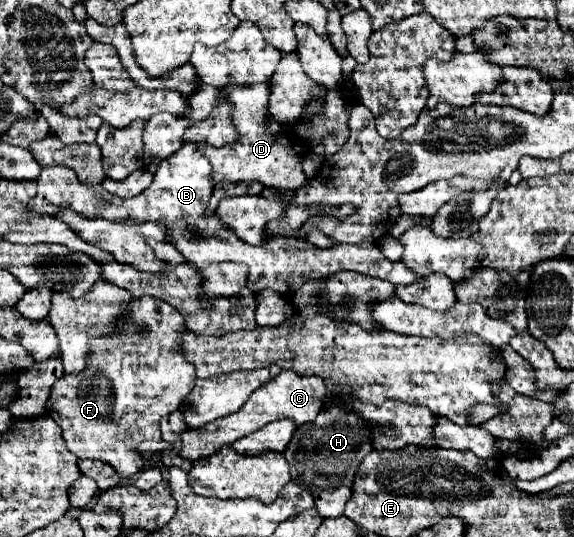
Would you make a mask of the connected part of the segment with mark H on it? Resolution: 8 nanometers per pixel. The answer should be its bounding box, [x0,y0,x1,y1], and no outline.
[283,407,371,519]

